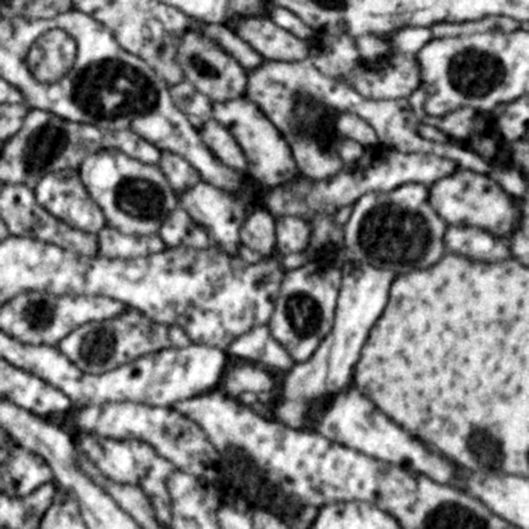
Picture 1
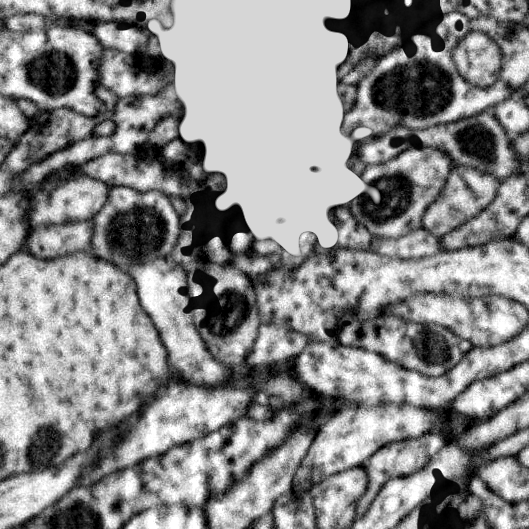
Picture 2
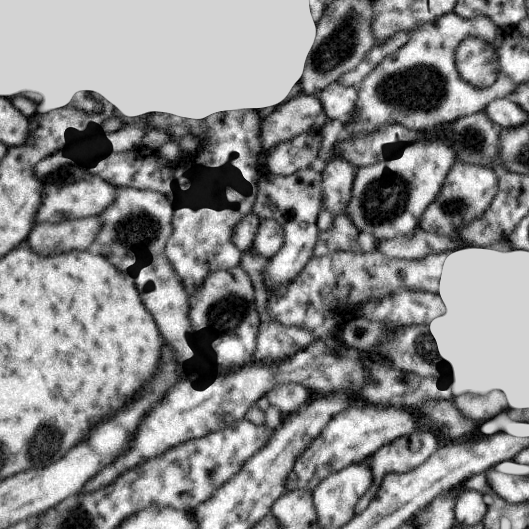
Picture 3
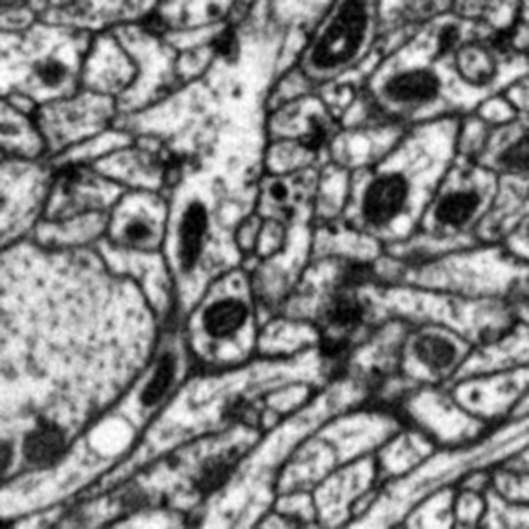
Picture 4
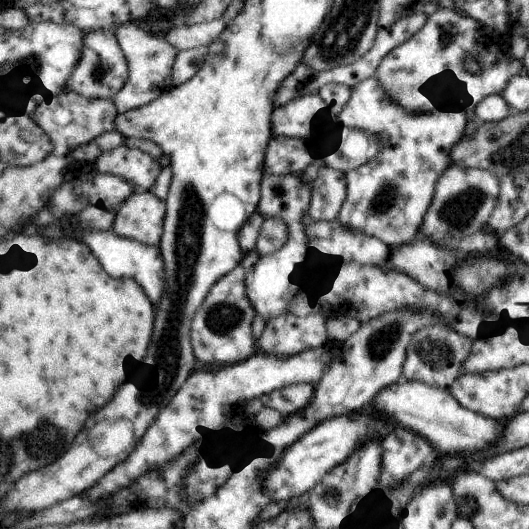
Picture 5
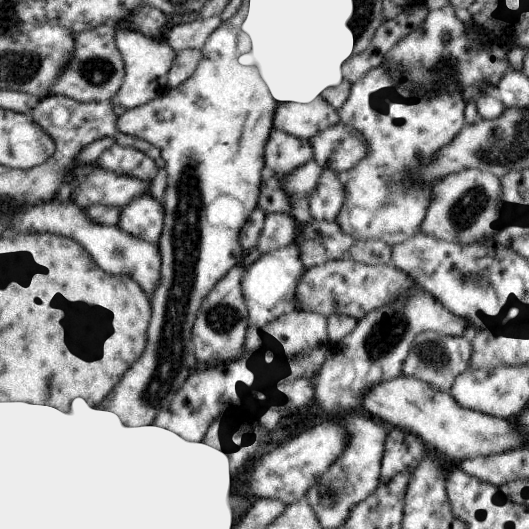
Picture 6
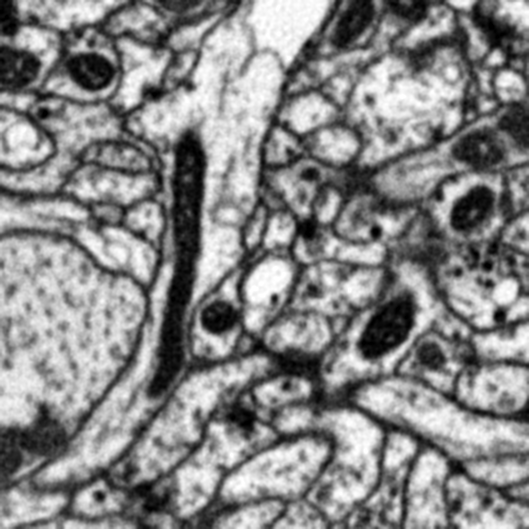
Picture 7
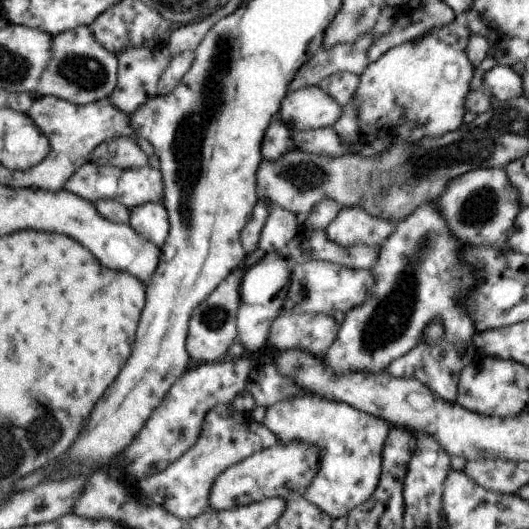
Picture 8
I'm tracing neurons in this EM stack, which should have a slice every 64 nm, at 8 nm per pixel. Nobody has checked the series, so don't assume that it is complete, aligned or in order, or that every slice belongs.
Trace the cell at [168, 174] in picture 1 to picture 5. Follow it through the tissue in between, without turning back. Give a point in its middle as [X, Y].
[327, 197]

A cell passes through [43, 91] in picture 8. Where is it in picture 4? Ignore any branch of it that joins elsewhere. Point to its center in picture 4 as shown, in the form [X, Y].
[109, 70]

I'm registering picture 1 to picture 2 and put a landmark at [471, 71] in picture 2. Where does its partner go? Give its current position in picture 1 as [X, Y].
[57, 71]

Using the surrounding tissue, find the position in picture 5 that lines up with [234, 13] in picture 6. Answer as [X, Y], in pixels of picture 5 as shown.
[234, 13]

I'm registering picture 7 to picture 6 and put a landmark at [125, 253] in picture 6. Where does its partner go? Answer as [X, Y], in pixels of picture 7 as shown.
[125, 253]

